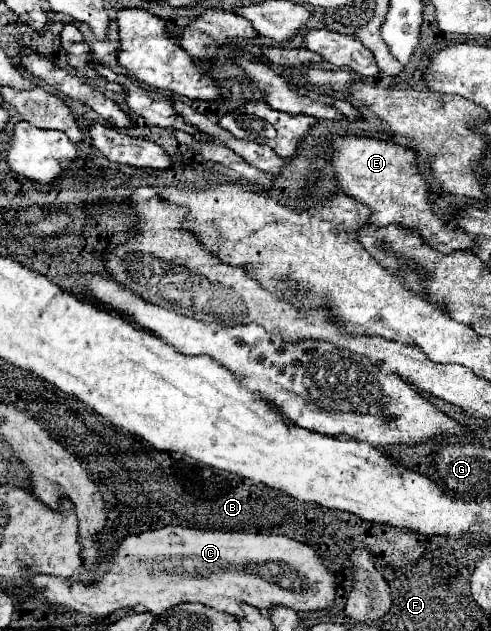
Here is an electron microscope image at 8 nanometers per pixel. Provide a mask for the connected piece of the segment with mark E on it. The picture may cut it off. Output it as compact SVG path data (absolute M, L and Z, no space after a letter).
M334 136L332 146L336 148L330 156L336 186L346 196L352 196L370 208L370 226L382 228L396 224L410 228L424 240L424 244L444 254L468 250L472 246L472 238L466 232L452 228L450 224L446 226L446 222L432 214L430 192L416 168L416 154L412 150L368 136Z

